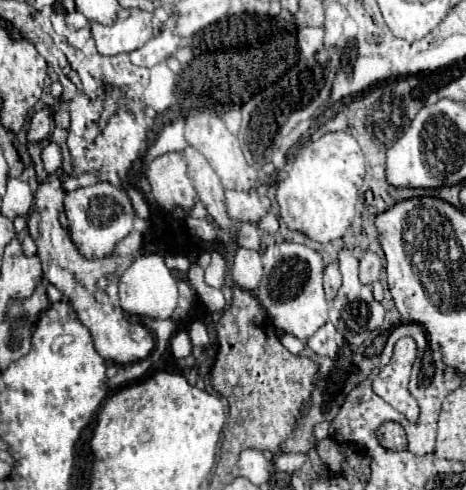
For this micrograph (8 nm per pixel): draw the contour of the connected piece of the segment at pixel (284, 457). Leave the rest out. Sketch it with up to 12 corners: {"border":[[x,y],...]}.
{"border":[[280,453],[272,465],[284,473],[304,465],[304,453]]}

